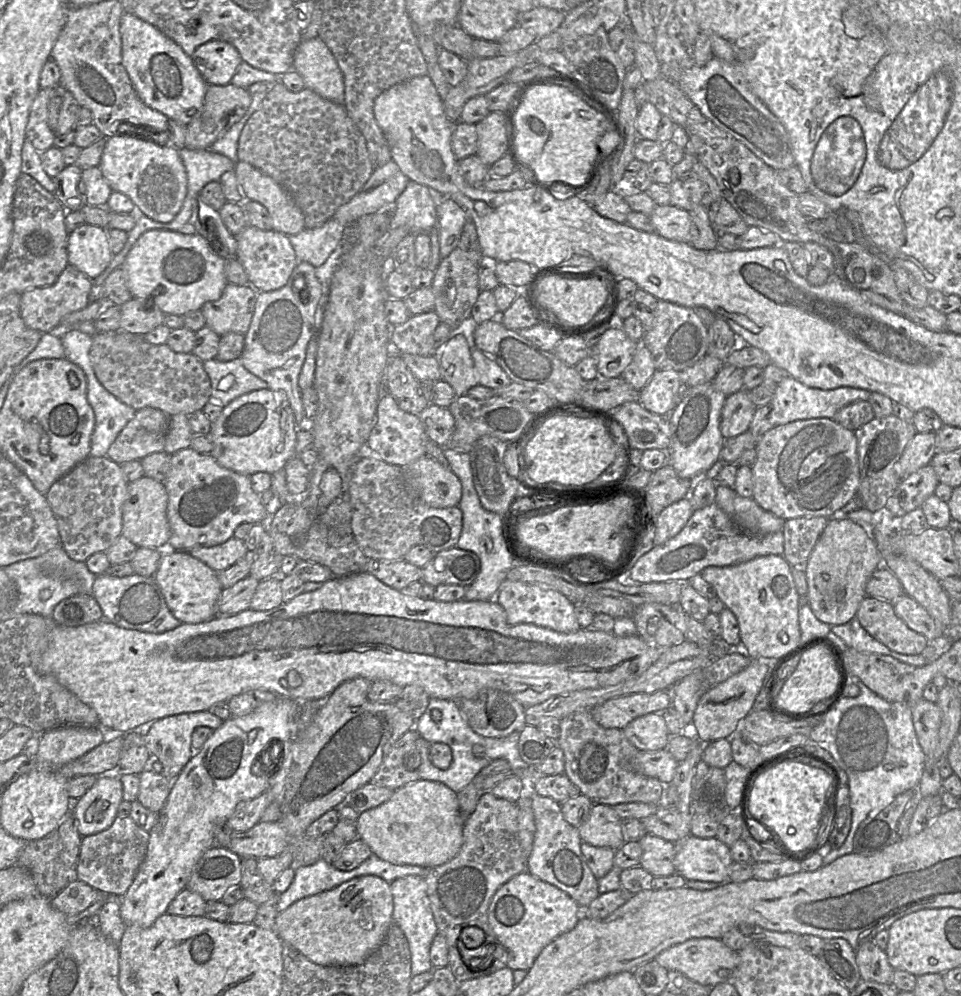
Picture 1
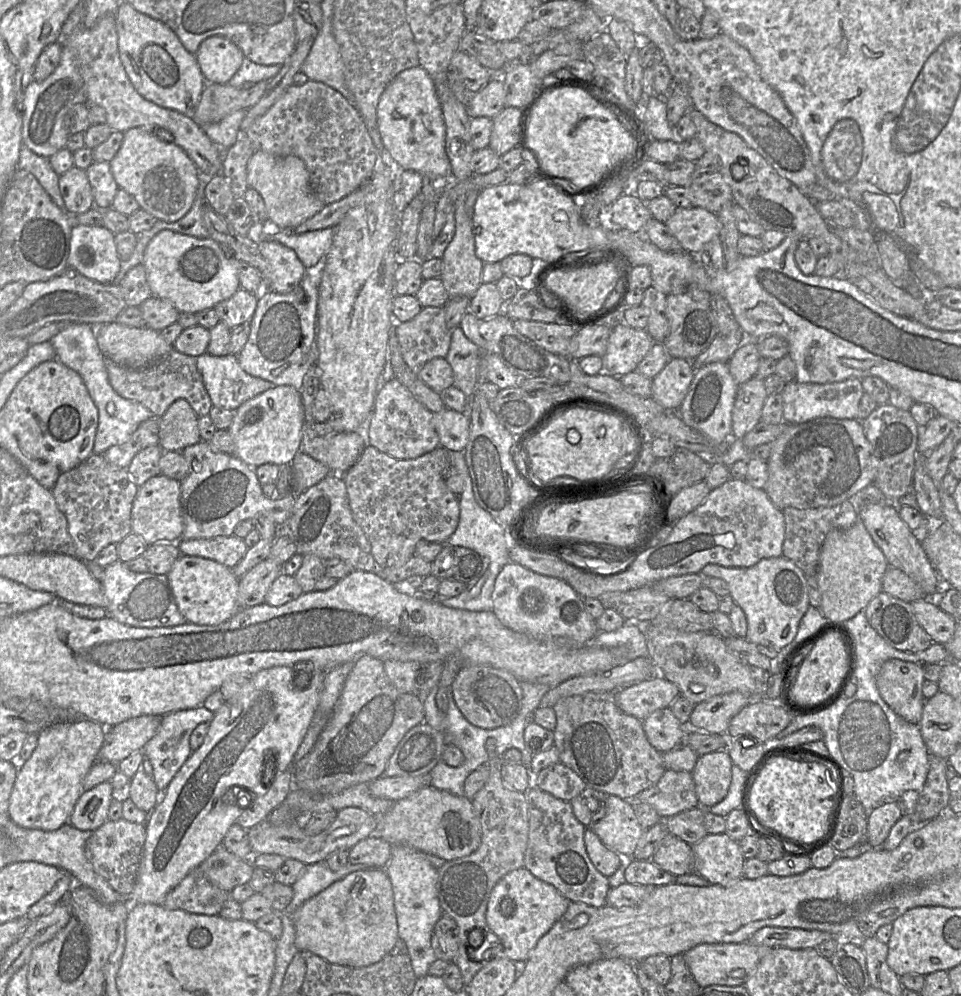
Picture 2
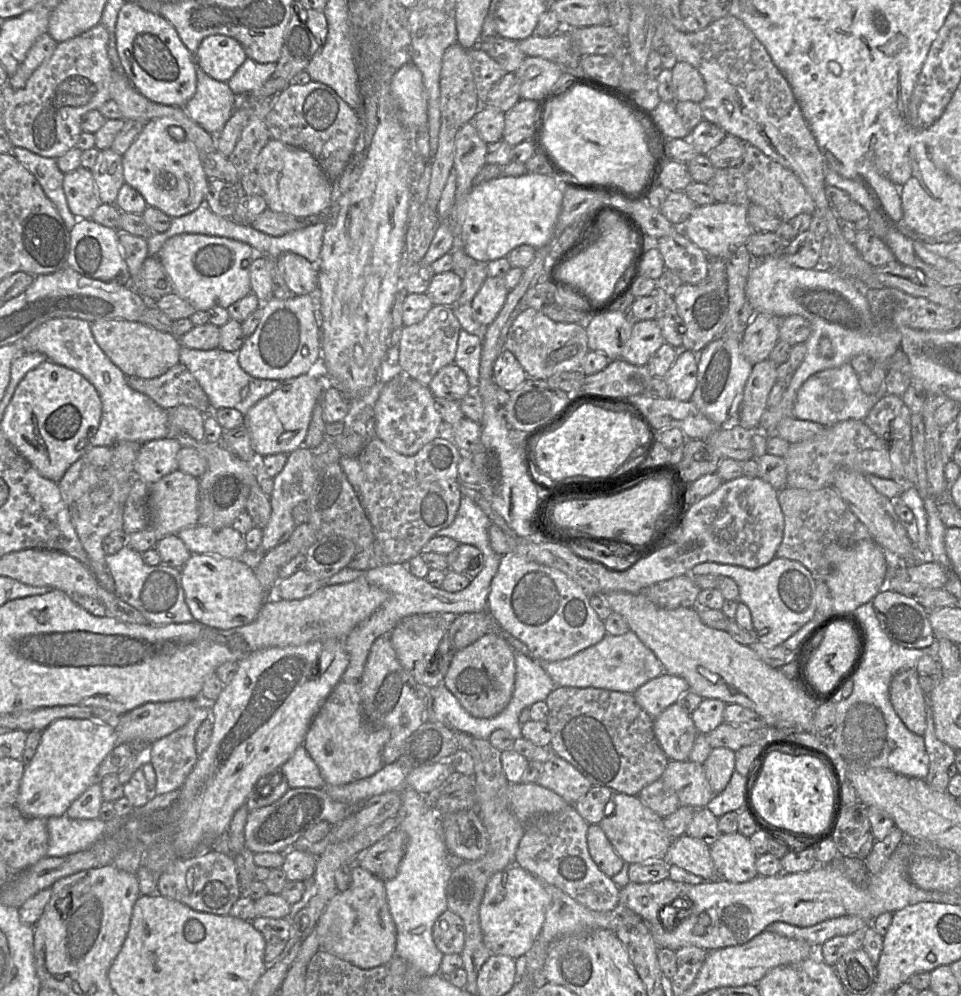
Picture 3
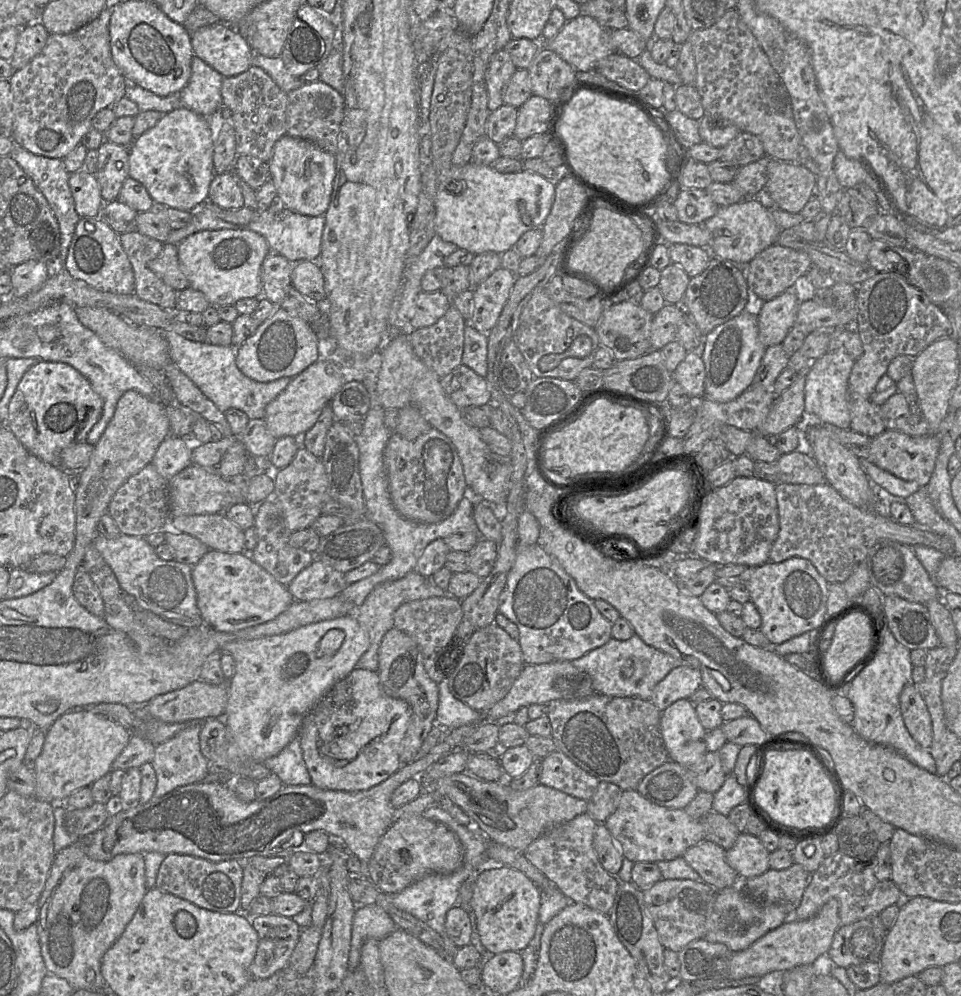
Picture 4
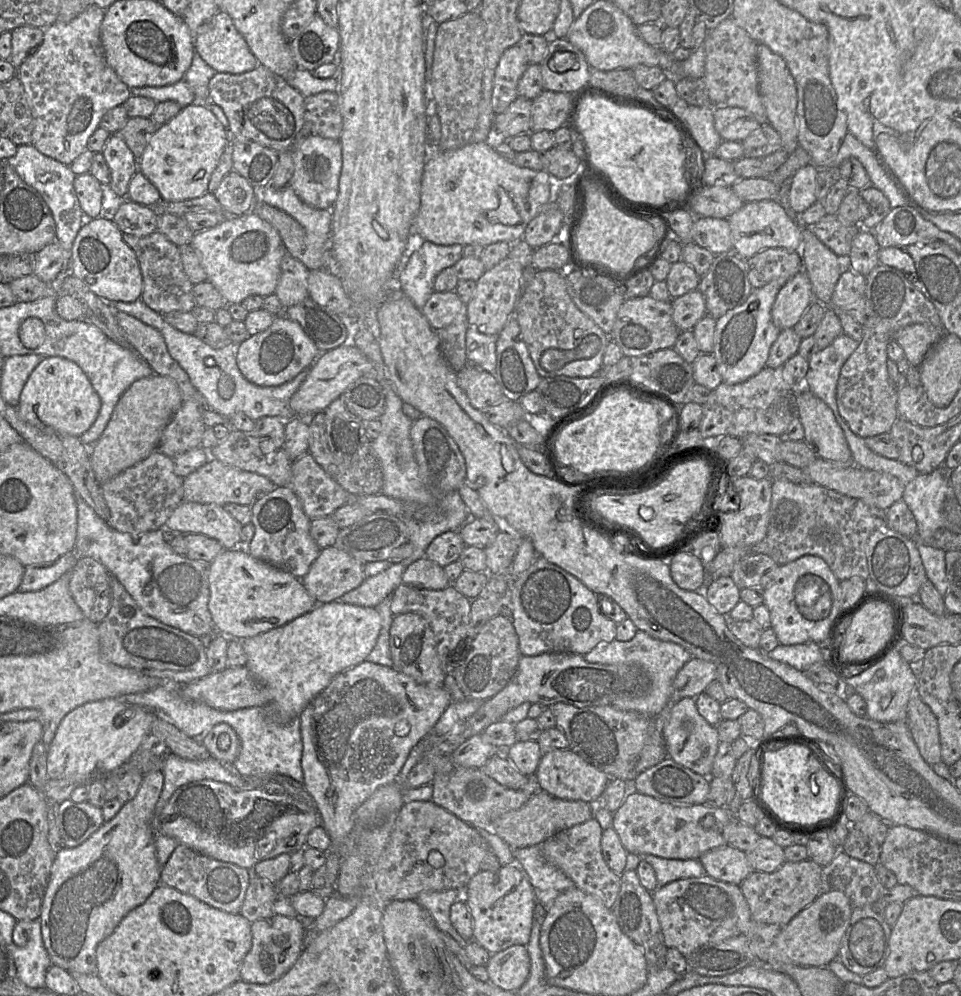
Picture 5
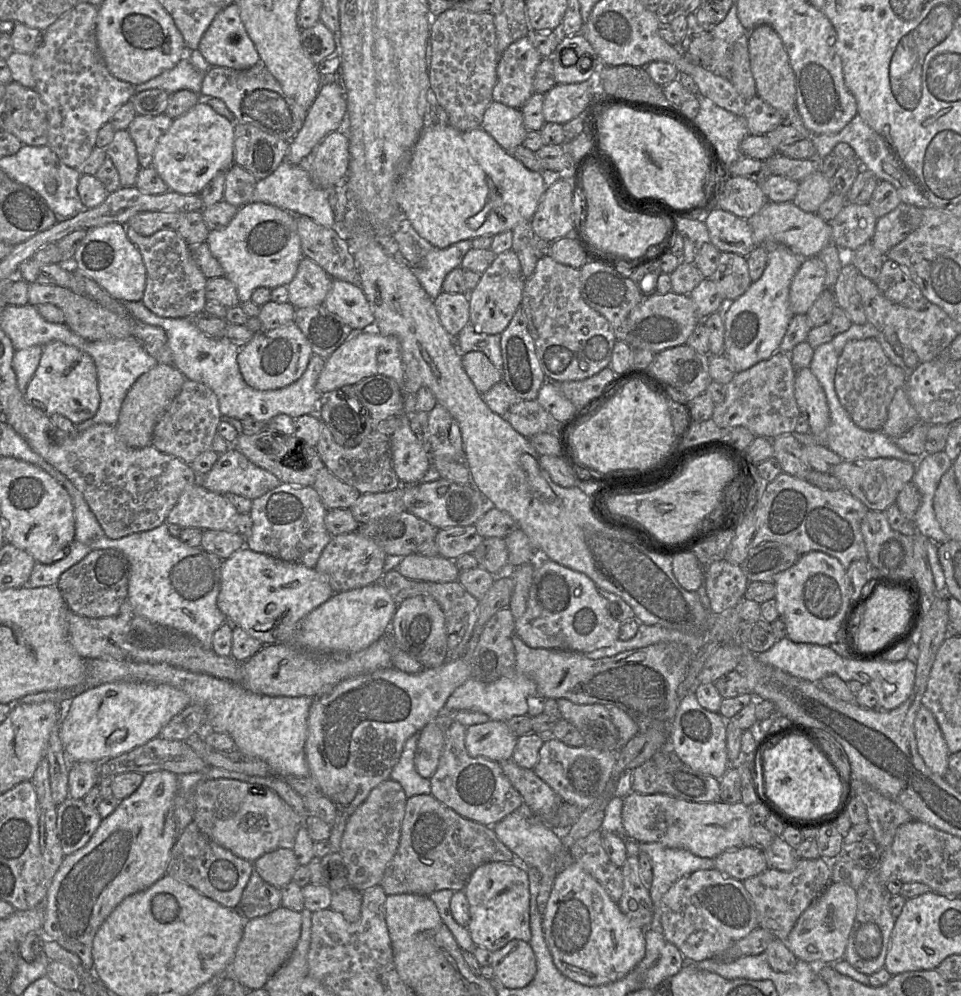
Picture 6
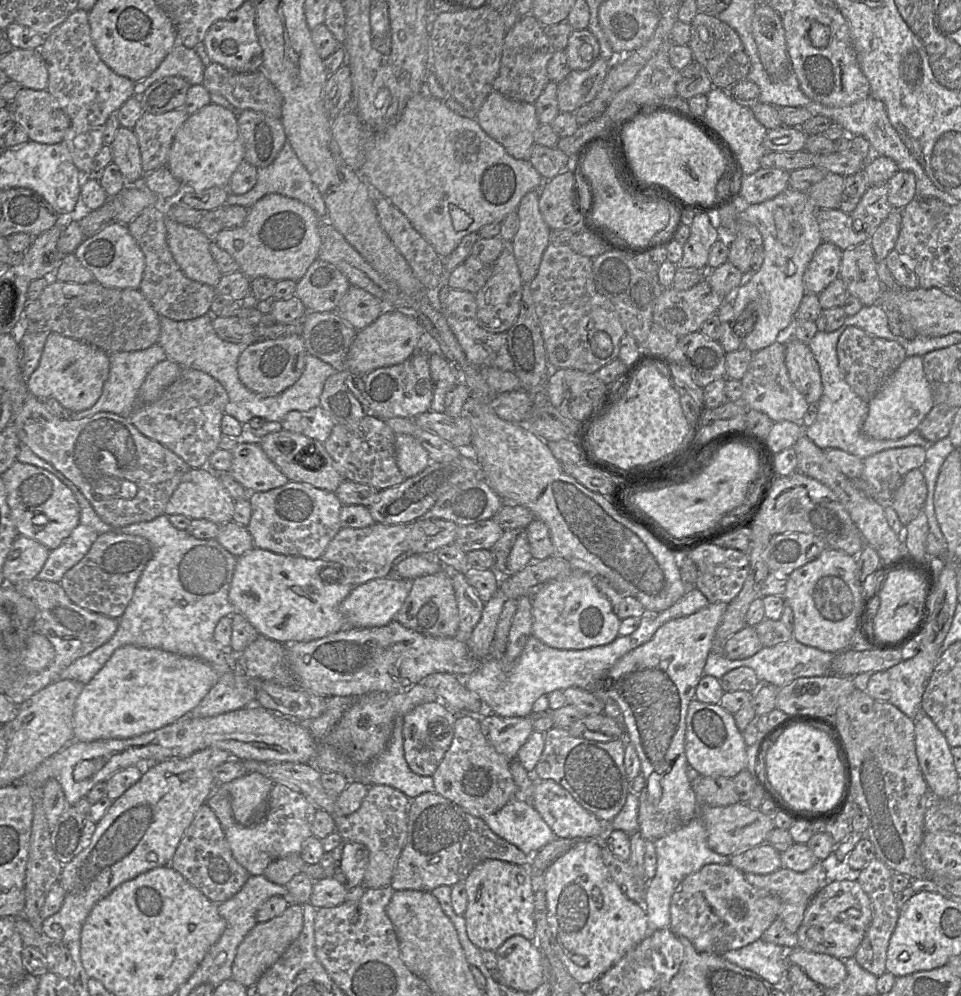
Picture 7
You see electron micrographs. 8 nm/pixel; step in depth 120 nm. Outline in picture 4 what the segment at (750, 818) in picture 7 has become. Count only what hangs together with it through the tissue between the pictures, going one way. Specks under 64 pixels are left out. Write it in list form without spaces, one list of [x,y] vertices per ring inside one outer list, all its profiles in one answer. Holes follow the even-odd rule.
[[[636,790],[622,792],[618,808],[608,817],[605,825],[623,856],[633,863],[674,860],[705,840],[703,819],[691,818],[684,809],[669,809],[654,804]]]

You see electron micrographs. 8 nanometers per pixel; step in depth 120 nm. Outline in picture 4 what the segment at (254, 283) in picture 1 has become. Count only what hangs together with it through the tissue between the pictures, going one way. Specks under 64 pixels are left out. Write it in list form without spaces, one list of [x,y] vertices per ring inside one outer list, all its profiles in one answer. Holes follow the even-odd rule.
[[[299,261],[293,264],[292,287],[314,303],[324,302],[324,276],[317,261]]]

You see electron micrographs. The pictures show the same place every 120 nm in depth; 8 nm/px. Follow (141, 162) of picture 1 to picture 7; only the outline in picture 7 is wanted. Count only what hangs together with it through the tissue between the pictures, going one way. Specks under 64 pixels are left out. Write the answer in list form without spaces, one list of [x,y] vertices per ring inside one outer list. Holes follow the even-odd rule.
[[[208,104],[190,114],[177,131],[166,167],[183,185],[196,192],[212,187],[227,188],[231,176],[244,160],[244,143],[238,115],[220,105]]]

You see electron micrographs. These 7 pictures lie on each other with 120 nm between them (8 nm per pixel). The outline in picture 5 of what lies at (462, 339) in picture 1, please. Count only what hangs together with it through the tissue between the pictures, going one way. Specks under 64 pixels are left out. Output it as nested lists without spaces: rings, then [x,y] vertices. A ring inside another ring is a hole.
[[[469,324],[465,344],[468,364],[478,366],[494,375],[497,364],[497,336],[483,334]]]

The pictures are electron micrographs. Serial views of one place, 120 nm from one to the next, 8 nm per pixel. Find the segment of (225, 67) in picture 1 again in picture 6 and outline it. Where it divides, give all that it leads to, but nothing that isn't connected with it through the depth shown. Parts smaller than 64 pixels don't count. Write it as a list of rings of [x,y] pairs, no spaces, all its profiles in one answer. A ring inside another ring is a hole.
[[[236,3],[229,5],[216,16],[201,38],[198,50],[214,67],[247,70],[260,63],[259,53],[242,23],[240,8]]]

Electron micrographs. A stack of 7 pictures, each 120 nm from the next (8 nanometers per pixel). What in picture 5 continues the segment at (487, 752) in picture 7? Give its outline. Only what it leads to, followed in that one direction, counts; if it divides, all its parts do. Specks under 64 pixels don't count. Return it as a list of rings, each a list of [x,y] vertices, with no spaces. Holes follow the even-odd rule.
[[[455,767],[449,775],[435,774],[432,782],[432,801],[459,818],[474,826],[491,830],[491,823],[500,815],[521,808],[538,790],[533,777],[519,790],[505,787],[486,775],[481,768]]]

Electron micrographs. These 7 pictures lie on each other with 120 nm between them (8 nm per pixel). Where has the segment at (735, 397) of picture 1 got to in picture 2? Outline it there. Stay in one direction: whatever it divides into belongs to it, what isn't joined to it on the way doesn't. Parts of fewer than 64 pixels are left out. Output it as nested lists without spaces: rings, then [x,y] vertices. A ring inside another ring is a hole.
[[[757,377],[739,386],[732,410],[733,439],[742,439],[760,422],[767,397],[764,380]]]

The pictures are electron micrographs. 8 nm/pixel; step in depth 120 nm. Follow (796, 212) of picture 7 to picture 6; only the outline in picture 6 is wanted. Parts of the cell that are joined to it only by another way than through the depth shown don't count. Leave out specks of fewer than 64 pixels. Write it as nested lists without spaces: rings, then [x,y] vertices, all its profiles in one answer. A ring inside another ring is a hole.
[[[763,244],[768,252],[768,263],[761,277],[723,310],[724,353],[736,372],[770,358],[779,346],[793,317],[789,305],[789,288],[803,258],[780,244]]]

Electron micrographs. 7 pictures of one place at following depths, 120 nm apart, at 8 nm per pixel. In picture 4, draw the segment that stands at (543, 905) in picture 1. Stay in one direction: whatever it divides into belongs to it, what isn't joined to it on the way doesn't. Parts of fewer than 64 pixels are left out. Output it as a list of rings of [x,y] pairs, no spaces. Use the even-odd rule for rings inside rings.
[[[501,867],[482,870],[477,873],[473,890],[473,896],[470,902],[469,912],[471,913],[471,915],[474,915],[475,917],[476,929],[479,934],[480,941],[488,952],[490,952],[491,954],[499,954],[507,951],[522,952],[528,946],[528,944],[530,943],[535,934],[536,927],[539,923],[540,905],[541,905],[541,890],[532,880],[530,880],[524,873],[518,870],[509,867]]]

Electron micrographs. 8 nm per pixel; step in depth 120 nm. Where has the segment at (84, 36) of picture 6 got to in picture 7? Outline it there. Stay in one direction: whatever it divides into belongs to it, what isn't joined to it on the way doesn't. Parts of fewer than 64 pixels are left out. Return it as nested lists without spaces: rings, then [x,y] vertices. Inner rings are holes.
[[[76,9],[62,24],[57,26],[40,47],[40,52],[47,64],[49,83],[47,91],[56,98],[62,109],[69,116],[71,124],[62,142],[66,144],[73,163],[83,177],[93,176],[95,156],[104,146],[103,132],[109,116],[134,95],[135,82],[112,71],[99,57],[92,42],[89,24],[89,12]]]

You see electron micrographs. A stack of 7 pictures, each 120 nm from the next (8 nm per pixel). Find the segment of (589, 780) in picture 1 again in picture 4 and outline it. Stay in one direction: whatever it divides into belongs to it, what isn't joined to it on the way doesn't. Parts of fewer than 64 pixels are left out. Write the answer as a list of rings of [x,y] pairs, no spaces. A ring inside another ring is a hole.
[[[600,693],[580,700],[552,700],[547,705],[556,750],[600,782],[610,782],[622,791],[636,790],[642,779],[669,760],[660,731],[662,712],[650,701],[639,697],[612,697]]]

